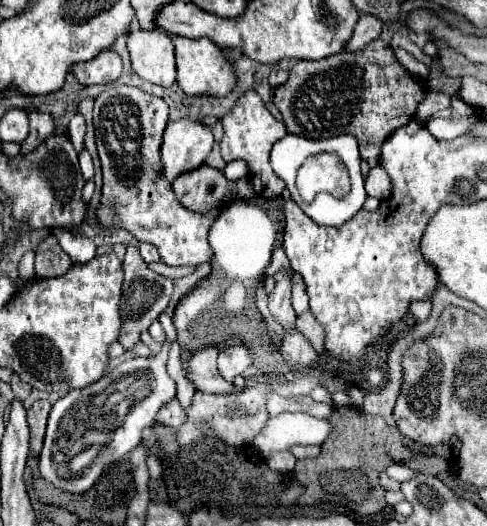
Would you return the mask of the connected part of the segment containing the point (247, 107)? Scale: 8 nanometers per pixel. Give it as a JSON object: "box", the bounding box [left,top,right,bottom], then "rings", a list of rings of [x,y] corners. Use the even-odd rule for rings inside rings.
{"box":[222,91,286,199],"rings":[[[248,91],[244,97],[238,99],[236,107],[222,117],[224,123],[224,139],[222,139],[222,157],[226,163],[230,161],[246,161],[248,163],[248,181],[254,187],[254,193],[258,197],[266,197],[266,199],[274,199],[280,197],[282,191],[286,189],[284,181],[280,177],[276,177],[276,173],[272,171],[270,165],[270,149],[276,141],[280,141],[286,135],[286,127],[284,123],[276,121],[270,111],[264,107],[262,99],[258,97],[258,93]]]}

